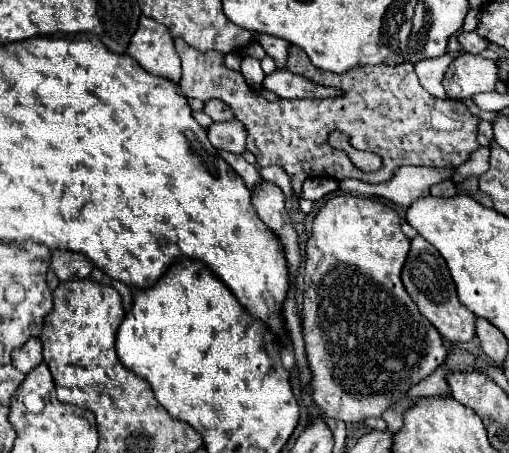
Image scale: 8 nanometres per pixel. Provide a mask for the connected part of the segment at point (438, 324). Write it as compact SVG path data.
M421 236L411 240L411 250L401 274L403 286L411 300L417 304L419 312L439 330L439 334L449 342L469 342L475 336L475 320L473 312L469 312L457 298L455 282L447 270L443 256Z

